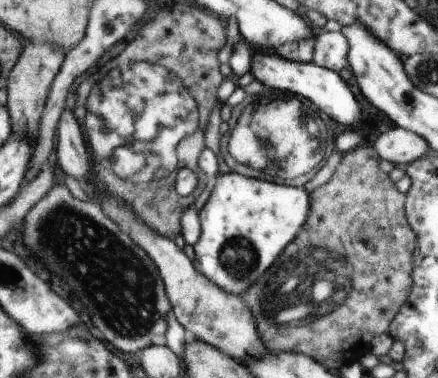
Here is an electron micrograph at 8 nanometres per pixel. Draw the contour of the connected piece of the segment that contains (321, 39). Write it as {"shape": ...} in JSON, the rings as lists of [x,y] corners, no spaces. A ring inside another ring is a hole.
{"shape":[[[318,31],[312,42],[312,64],[338,72],[347,68],[347,42],[340,32]]]}

